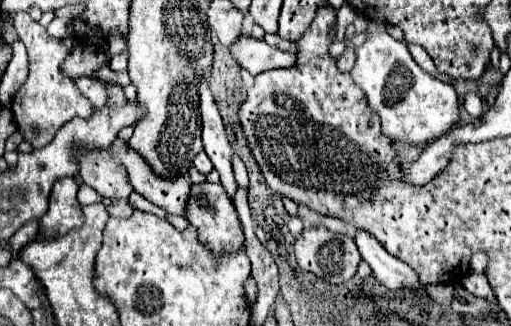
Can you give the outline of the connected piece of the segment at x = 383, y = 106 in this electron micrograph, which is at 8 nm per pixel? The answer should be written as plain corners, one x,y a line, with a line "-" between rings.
369,21
367,41
355,47
355,67
351,69
353,81
365,91
369,107
383,121
383,135
401,143
425,143
441,137
459,119
459,97
453,85
443,83
425,73
411,57
407,43
397,41
387,33
387,25
381,21

